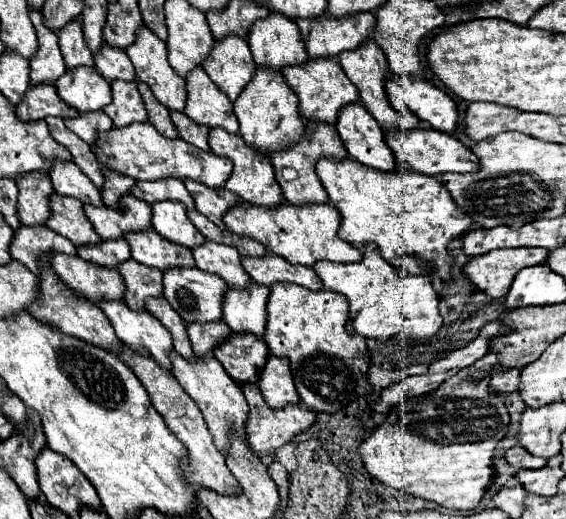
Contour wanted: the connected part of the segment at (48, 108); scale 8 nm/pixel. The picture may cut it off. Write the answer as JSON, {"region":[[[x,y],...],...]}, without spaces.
{"region":[[[30,87],[30,93],[24,97],[24,101],[16,106],[16,115],[21,121],[32,122],[46,119],[46,117],[78,117],[80,113],[76,109],[70,109],[64,105],[64,101],[58,97],[54,87],[46,89],[34,89]]]}

